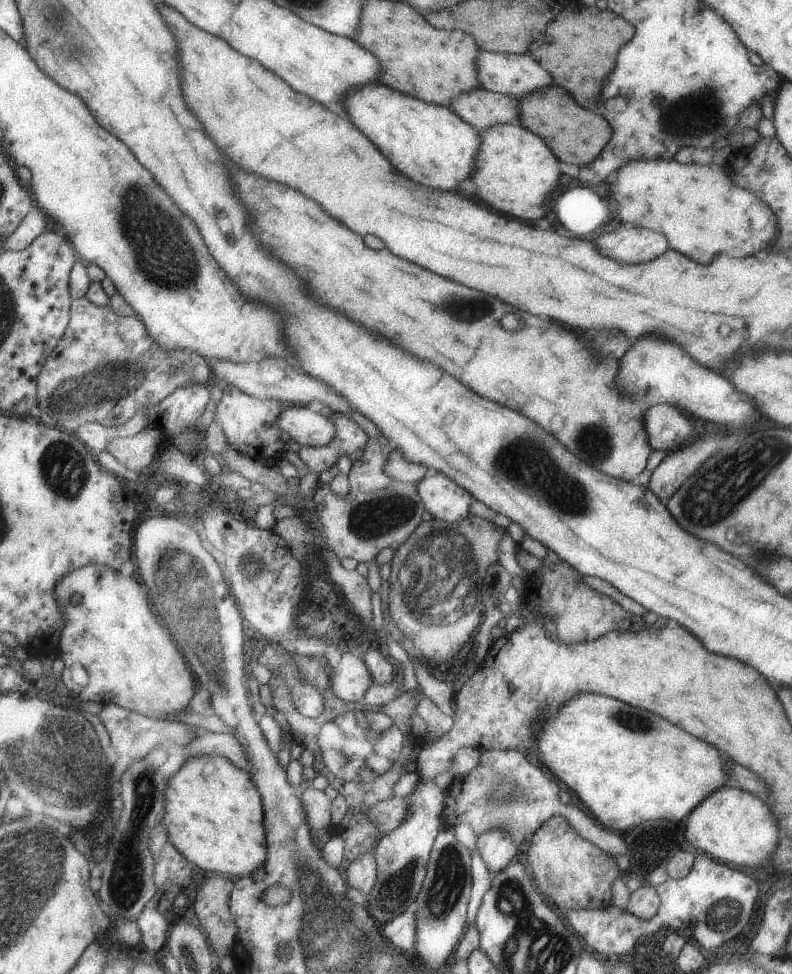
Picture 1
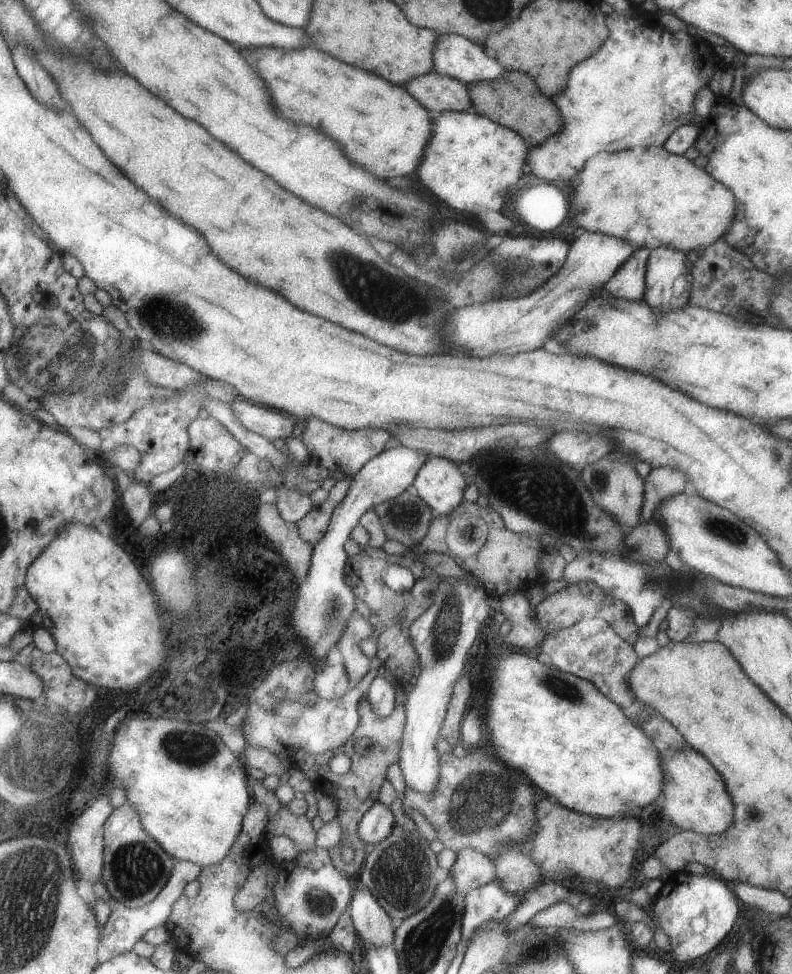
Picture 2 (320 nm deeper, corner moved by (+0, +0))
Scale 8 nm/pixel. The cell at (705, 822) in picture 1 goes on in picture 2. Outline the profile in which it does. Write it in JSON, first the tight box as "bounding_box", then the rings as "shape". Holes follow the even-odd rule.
{"bounding_box":[658,745,731,835],"shape":[[[685,745],[658,751],[663,773],[663,812],[680,830],[704,835],[721,834],[731,822],[731,800],[723,779],[713,765],[694,748]]]}

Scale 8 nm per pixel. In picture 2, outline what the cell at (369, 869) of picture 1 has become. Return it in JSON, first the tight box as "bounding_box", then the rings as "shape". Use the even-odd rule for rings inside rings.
{"bounding_box":[350,889,398,947],"shape":[[[369,889],[354,891],[350,913],[366,947],[388,947],[395,944],[398,923]]]}

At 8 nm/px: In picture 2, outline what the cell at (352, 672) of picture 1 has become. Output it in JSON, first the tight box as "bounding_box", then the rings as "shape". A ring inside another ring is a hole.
{"bounding_box":[315,663,352,699],"shape":[[[344,663],[333,666],[322,666],[315,679],[316,691],[324,699],[338,699],[345,696],[352,687]]]}

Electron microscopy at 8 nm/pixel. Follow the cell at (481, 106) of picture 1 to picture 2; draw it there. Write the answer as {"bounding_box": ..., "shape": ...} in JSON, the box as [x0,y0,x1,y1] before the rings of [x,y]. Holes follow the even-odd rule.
{"bounding_box":[403,70,476,115],"shape":[[[435,70],[412,78],[403,87],[433,115],[445,111],[476,112],[468,85]]]}

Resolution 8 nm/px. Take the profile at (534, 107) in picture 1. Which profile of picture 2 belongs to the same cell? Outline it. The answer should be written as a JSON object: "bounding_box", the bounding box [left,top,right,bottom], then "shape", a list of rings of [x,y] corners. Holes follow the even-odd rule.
{"bounding_box":[468,70,564,149],"shape":[[[506,70],[497,80],[468,85],[468,91],[477,113],[518,131],[531,149],[563,128],[564,120],[558,106],[539,90],[536,80],[523,70]]]}

